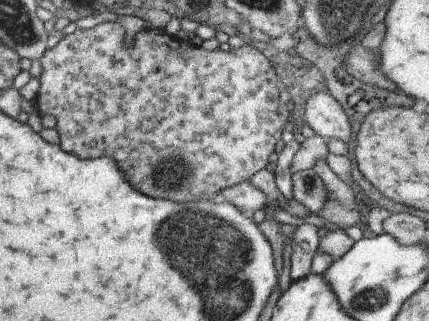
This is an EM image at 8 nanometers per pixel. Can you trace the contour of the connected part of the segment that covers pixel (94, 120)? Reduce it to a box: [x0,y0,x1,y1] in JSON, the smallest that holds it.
[34,23,292,203]

